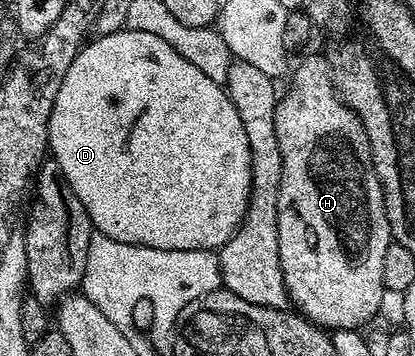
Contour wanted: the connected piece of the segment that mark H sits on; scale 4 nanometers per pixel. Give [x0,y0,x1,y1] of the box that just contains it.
[274,54,394,331]

